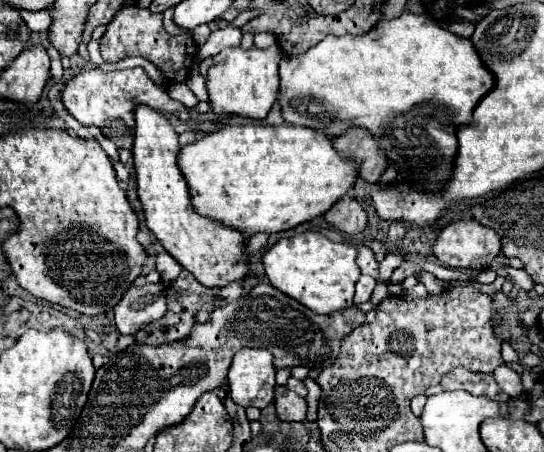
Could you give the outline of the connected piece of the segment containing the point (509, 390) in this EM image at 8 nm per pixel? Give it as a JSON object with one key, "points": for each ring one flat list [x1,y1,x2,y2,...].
{"points":[[501,365,495,369,495,381,499,383,499,387,511,398,519,397,523,392,520,375,515,371,511,371,507,365]]}

